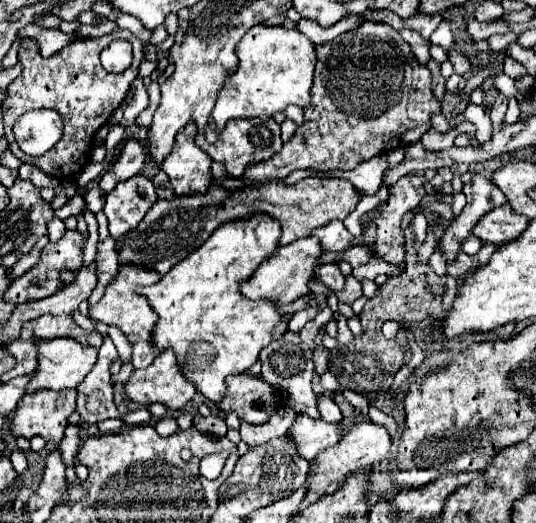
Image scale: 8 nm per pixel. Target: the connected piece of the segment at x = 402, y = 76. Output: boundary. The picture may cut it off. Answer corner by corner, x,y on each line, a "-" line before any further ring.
367,22
363,24
363,28
355,28
355,32
345,32
343,36
339,36
339,40
331,40
331,44
315,48
317,66
311,88
311,104
305,108
305,122
295,130
293,138
285,142
273,158
246,168
239,178
245,182
245,186
279,182
299,168
311,168
315,172
353,170
373,156
385,154
399,146
407,146
399,142
419,142
421,136
431,128
431,116
441,112
441,102
431,90
431,74
427,66
421,66
415,60
409,44
399,40
397,36
401,34
387,24

